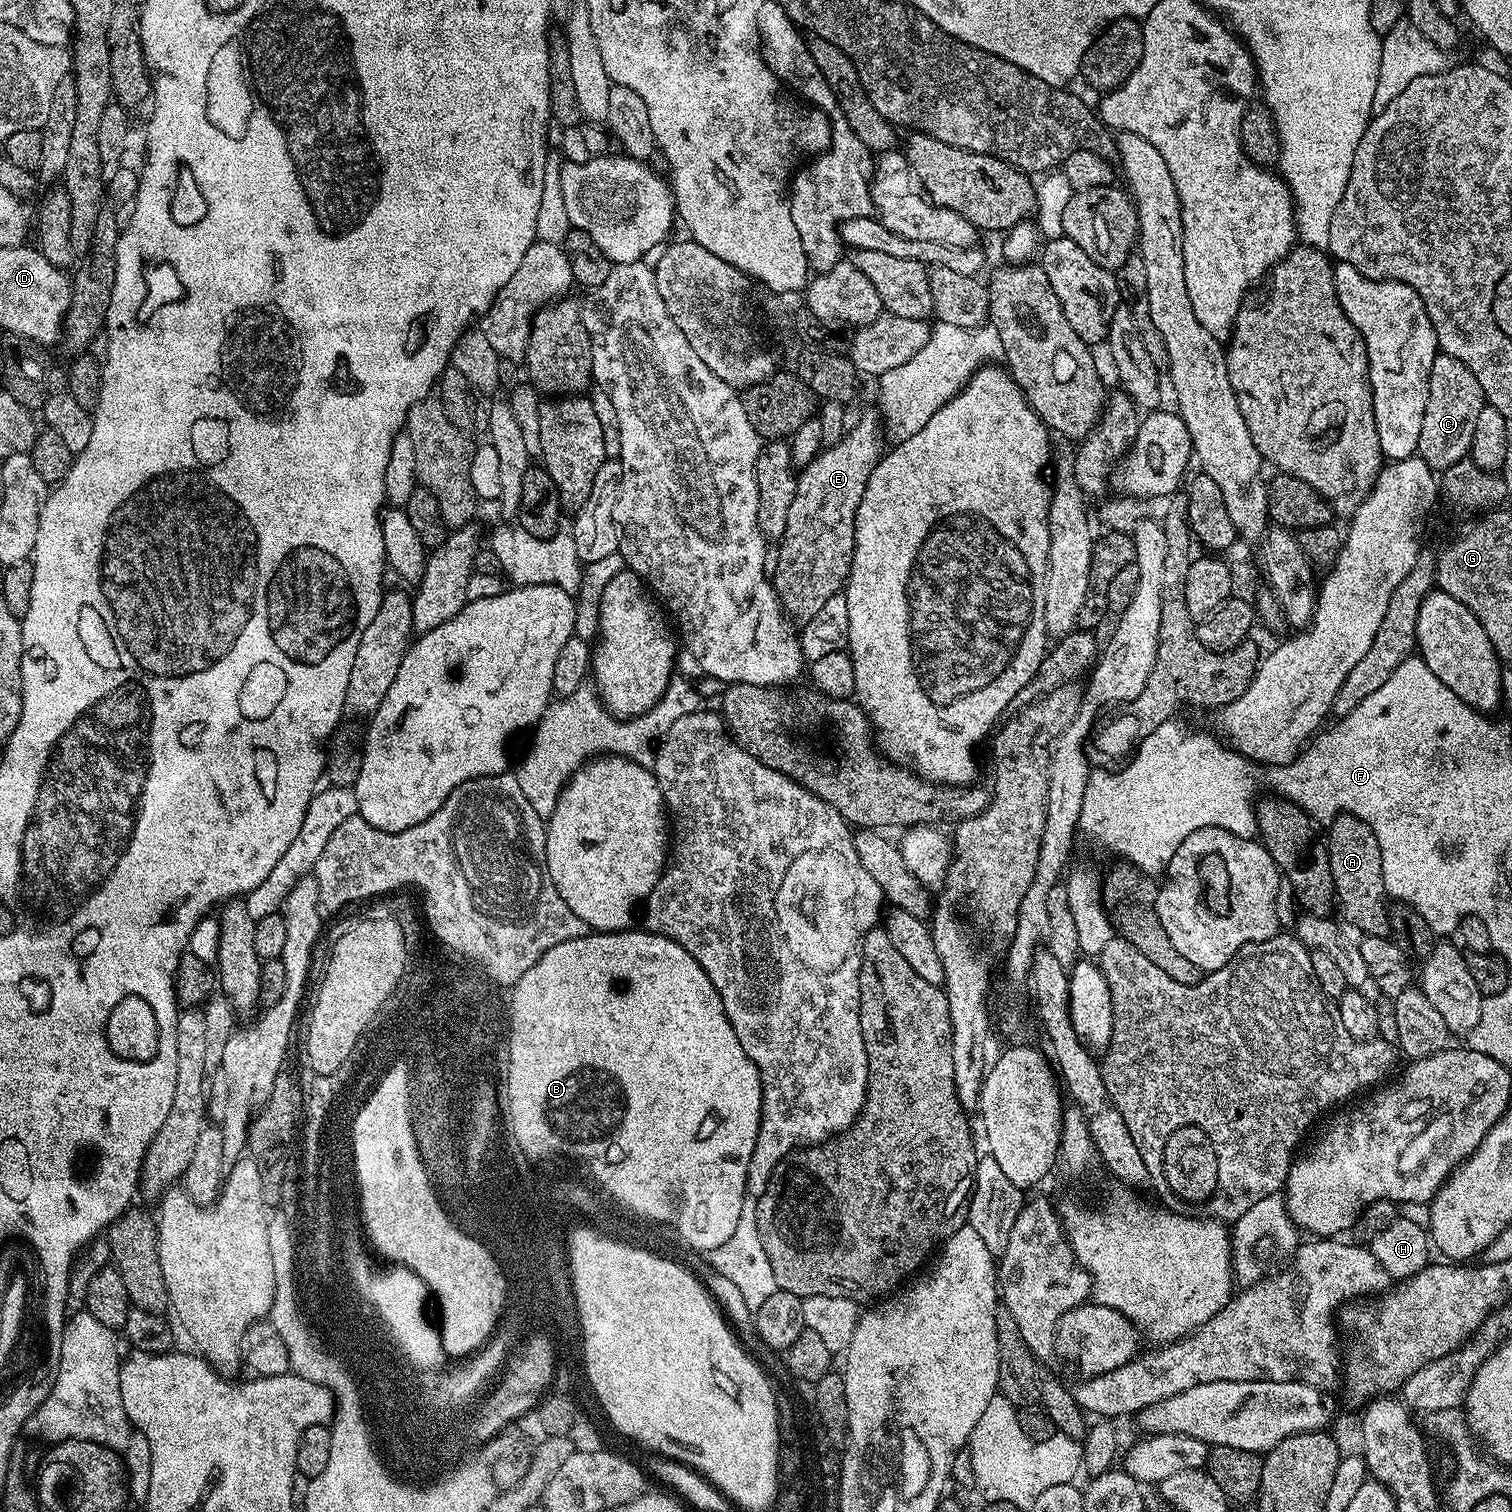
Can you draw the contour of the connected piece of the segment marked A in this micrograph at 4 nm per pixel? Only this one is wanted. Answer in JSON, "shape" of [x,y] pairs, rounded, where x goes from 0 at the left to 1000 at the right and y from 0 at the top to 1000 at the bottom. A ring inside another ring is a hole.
{"shape":[[[891,538],[884,540],[878,548],[877,563],[880,579],[882,581],[885,603],[897,614],[897,617],[903,619],[916,618],[917,598],[910,595],[910,587],[911,590],[911,583],[914,583],[914,565],[910,559],[909,549],[906,549],[901,541]]]}

